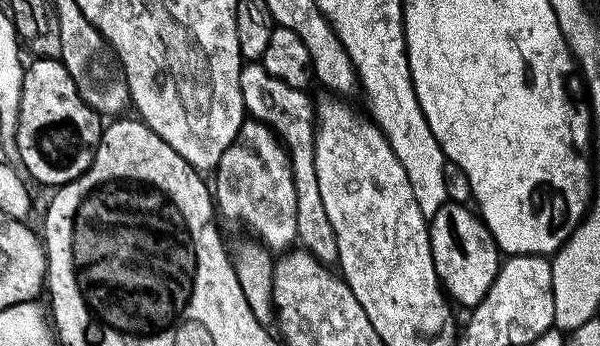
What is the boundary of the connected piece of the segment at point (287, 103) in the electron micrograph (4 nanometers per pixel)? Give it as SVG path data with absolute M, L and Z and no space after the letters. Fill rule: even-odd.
M248 62L240 68L240 87L244 109L257 122L264 122L276 133L277 138L286 147L288 158L292 161L294 176L294 192L298 200L296 213L296 237L303 249L309 250L317 260L325 264L335 263L338 259L338 240L334 236L334 228L330 228L330 220L326 216L326 208L322 208L322 192L318 188L318 176L314 168L314 140L316 139L316 108L313 99L298 88L290 88L290 84L282 84L282 80L274 80L270 72L260 62Z

